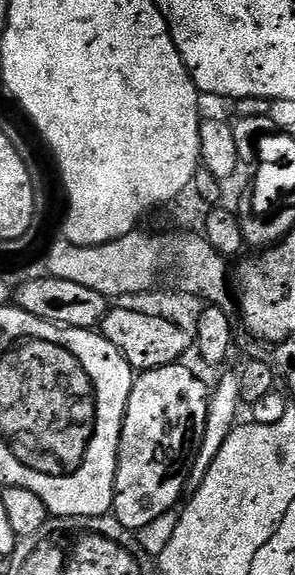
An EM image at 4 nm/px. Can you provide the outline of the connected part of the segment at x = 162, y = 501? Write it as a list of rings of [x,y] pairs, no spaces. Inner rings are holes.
[[[172,363],[166,367],[156,367],[150,371],[140,372],[133,380],[131,397],[125,410],[125,424],[121,430],[121,444],[117,450],[117,480],[113,486],[111,512],[133,532],[140,531],[145,525],[174,510],[182,502],[186,494],[185,487],[187,488],[190,482],[192,466],[195,465],[196,455],[201,448],[207,425],[211,387],[191,368],[185,366],[181,363]]]

